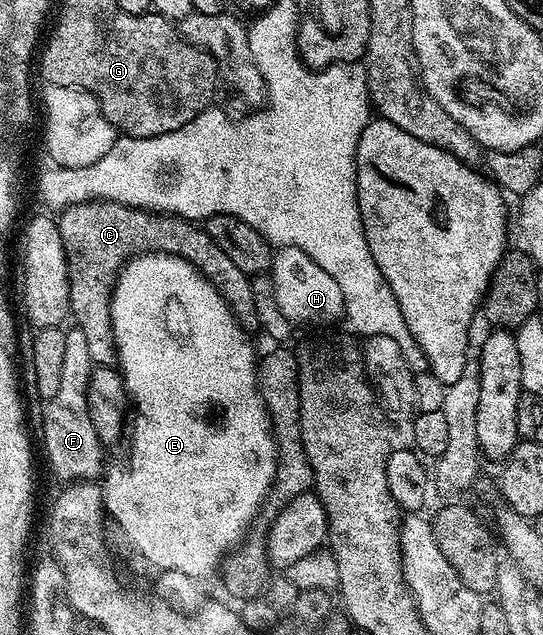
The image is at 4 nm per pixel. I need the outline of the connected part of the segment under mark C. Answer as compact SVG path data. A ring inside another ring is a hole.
M111 202L72 204L59 213L58 223L62 234L62 250L66 250L68 263L68 303L74 320L76 316L77 325L87 325L87 320L92 316L96 284L115 285L120 269L129 260L157 250L190 261L219 288L225 302L232 305L232 312L244 327L250 328L257 323L252 280L238 269L234 258L230 258L230 254L226 254L226 250L222 250L199 223L186 220L183 216L127 208L125 204Z

